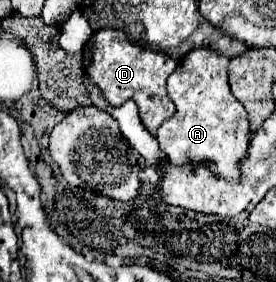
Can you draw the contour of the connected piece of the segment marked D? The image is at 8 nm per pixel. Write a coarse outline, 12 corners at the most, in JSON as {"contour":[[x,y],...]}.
{"contour":[[98,30],[84,68],[110,104],[132,98],[154,134],[176,112],[178,62]]}

